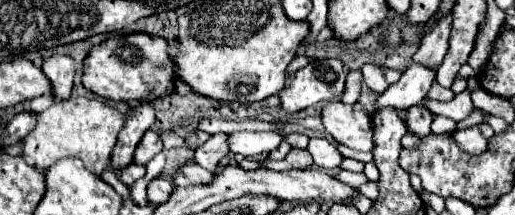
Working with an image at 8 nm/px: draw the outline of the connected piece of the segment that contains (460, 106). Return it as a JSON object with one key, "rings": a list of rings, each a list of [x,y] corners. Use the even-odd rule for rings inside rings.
{"rings":[[[476,75],[468,80],[467,88],[463,93],[455,95],[451,101],[447,103],[431,103],[431,101],[423,101],[421,105],[427,107],[433,115],[445,115],[451,117],[455,121],[463,121],[465,117],[469,117],[469,113],[475,109],[471,103],[471,91],[481,88],[479,85],[479,77]]]}

